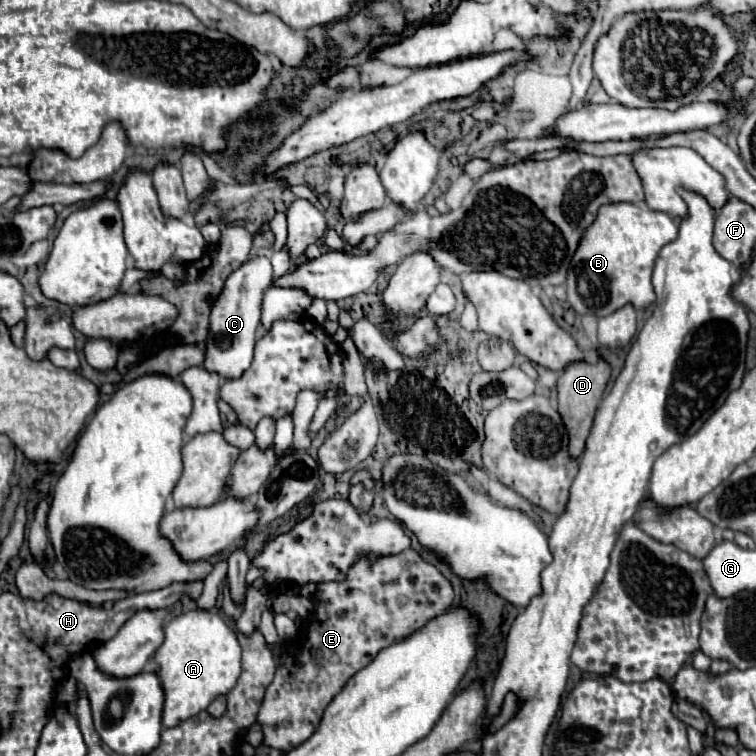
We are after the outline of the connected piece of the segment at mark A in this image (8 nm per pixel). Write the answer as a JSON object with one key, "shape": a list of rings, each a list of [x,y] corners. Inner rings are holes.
{"shape":[[[197,609],[173,617],[167,623],[165,641],[155,653],[155,661],[161,683],[165,685],[163,725],[175,727],[205,711],[215,697],[227,695],[235,687],[241,675],[241,645],[237,631],[229,627],[223,615]]]}

